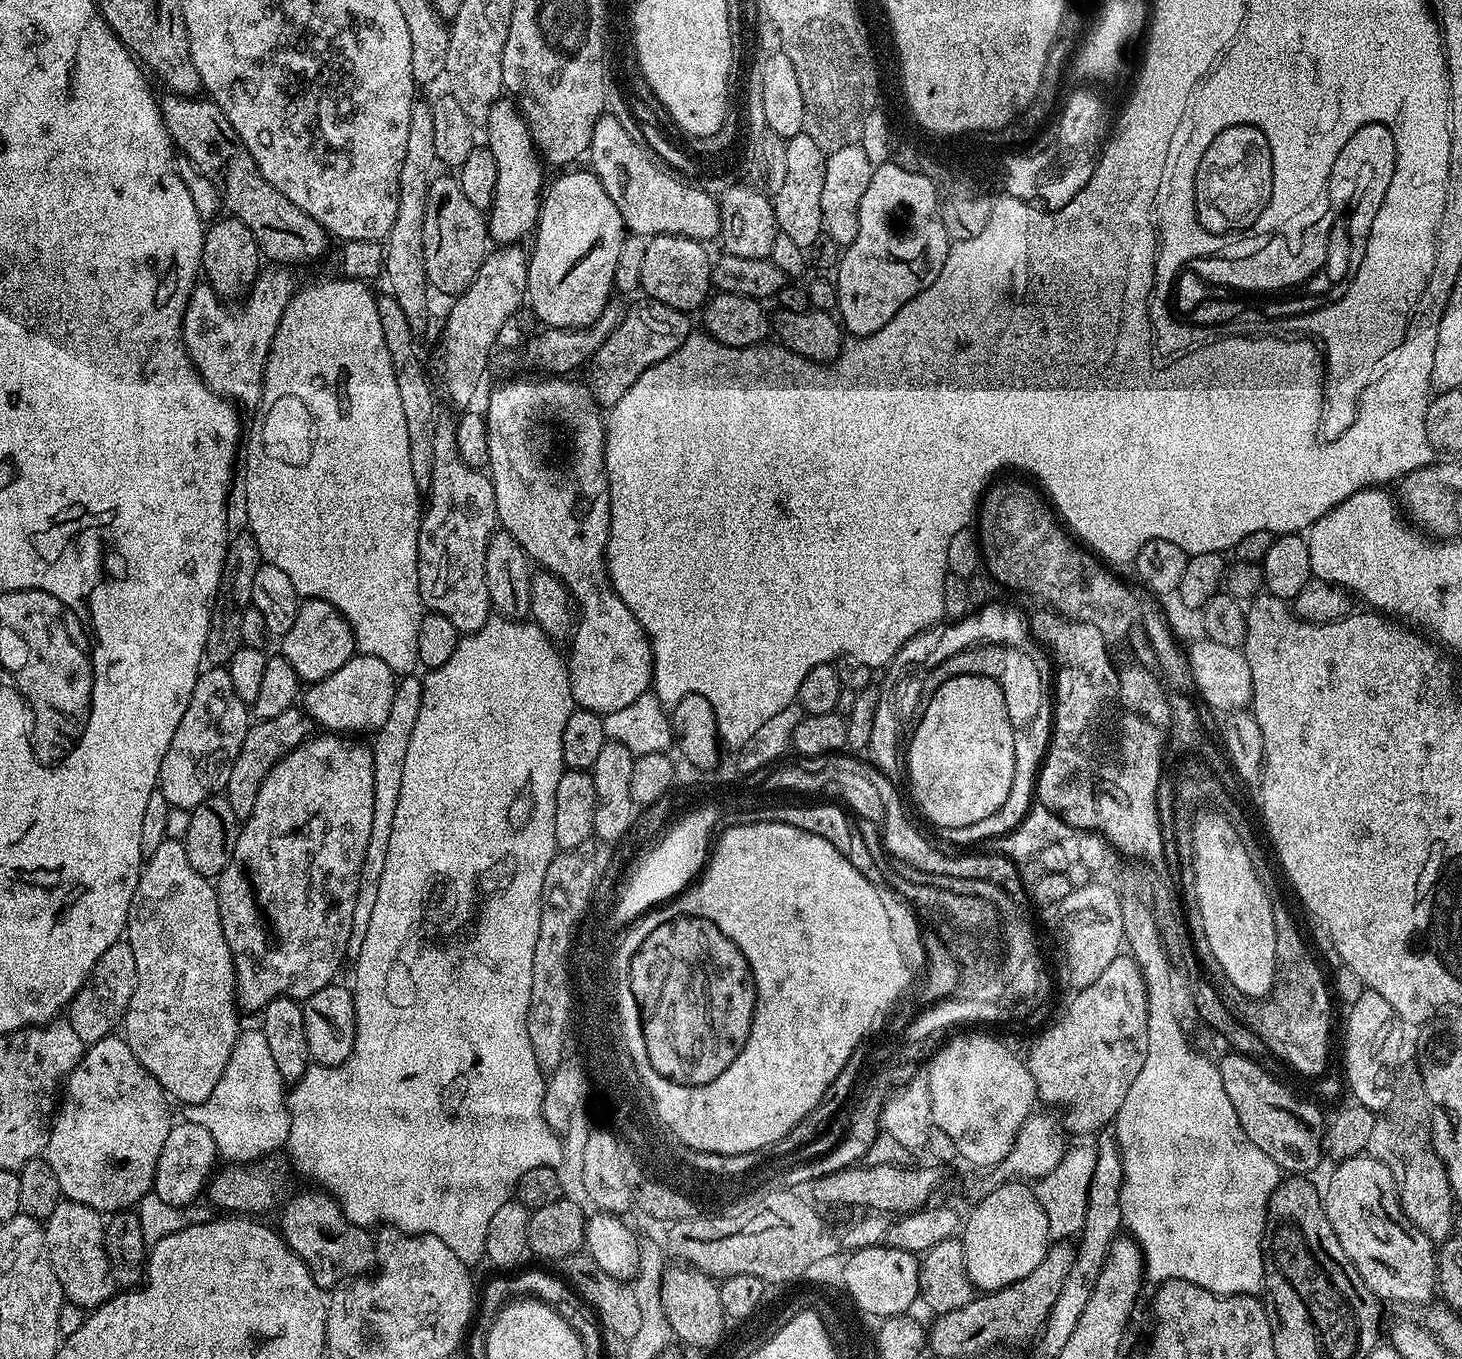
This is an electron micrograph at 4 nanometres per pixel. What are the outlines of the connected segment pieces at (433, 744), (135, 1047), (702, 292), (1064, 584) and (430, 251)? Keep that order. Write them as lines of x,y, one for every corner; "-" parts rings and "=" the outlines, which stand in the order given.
501,614
489,615
484,625
477,632
467,633
457,643
454,654
450,654
450,662
431,669
428,677
423,677
423,690
418,718
415,719
413,733
410,734
410,744
407,747
406,762
403,763
402,788
398,795
398,808
394,813
394,824
390,835
390,846
387,847
386,866
383,867
382,878
378,887
378,898
375,905
369,910
369,922
363,925
364,937
360,940
360,953
356,956
356,981
350,984
350,991
354,998
356,1011
356,1037
354,1050
346,1062
337,1068
321,1068
309,1066
304,1072
300,1083
291,1089
287,1097
288,1117
290,1118
290,1134
286,1152
292,1155
296,1168
304,1176
309,1176
323,1191
327,1192
340,1204
344,1216
360,1228
369,1230
377,1226
391,1226
397,1232
406,1232
410,1236
433,1236
442,1238
462,1263
475,1266
479,1260
485,1259
484,1243
486,1242
486,1226
490,1226
490,1218
504,1203
513,1199
518,1182
522,1174
527,1174
538,1166
552,1167
550,1158
540,1158
534,1154
534,1132
540,1134
549,1128
542,1112
544,1102
544,1089
546,1087
545,1073
541,1072
534,1050
530,1046
530,1036
526,1034
526,1014
530,1010
530,974
534,966
534,945
538,942
538,922
540,921
540,903
542,902
542,882
546,882
546,866
550,866
552,859
558,851
554,838
554,794
558,794
558,782
565,772
562,758
562,730
566,727
566,718
574,711
574,701
570,686
566,683
566,660
560,656
559,647
548,637
539,626
527,619
512,619
=
165,839
143,861
140,870
140,881
136,887
136,893
132,899
132,905
128,911
128,927
126,929
126,943
133,951
135,965
137,966
136,989
129,1000
122,1021
122,1036
128,1041
130,1050
146,1066
146,1070
156,1079
173,1101
181,1100
181,1105
200,1104
210,1094
214,1094
214,1086
218,1086
218,1078
222,1078
222,1070
226,1070
226,1062
230,1062
230,1054
234,1050
236,1040
242,1031
240,1020
236,1017
238,1005
236,1002
236,975
234,974
234,962
230,954
230,946
222,934
222,922
220,921
220,898
213,881
207,876
198,874
194,866
190,866
190,858
186,858
186,850
183,843
178,840
=
676,235
651,237
646,246
640,280
645,297
685,312
699,309
712,290
712,258
705,250
707,247
699,240
=
1001,479
993,483
980,501
978,535
983,567
987,575
993,576
1005,589
1028,590
1046,600
1057,613
1074,614
1082,608
1080,576
1082,566
1088,564
1080,556
1081,545
1069,535
1065,525
1058,522
1041,489
1027,479
1016,479
1020,480
=
433,177
427,192
427,206
424,207
422,250
423,262
429,287
455,298
473,284
478,270
488,253
490,244
487,219
483,211
471,205
457,177

